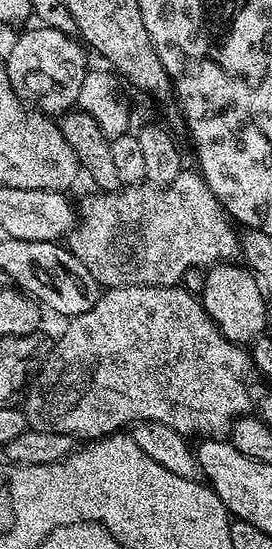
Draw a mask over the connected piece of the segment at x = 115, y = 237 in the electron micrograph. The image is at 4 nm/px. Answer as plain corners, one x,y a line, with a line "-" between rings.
183,171
169,185
160,187
148,183
125,185
124,188
116,193
93,191
90,197
82,199
81,205
79,201
79,216
76,218
73,230
68,235
67,248
75,255
75,258
79,259
79,262
83,263
84,267
87,267
101,287
105,289
118,289
119,287
131,287
132,285
177,285
182,280
184,272
191,267
208,270
218,263
232,262
234,260
233,256
238,256
239,233
235,228
234,222
230,220
225,210
217,202
211,187
207,187
207,183
202,179
200,172
192,172

